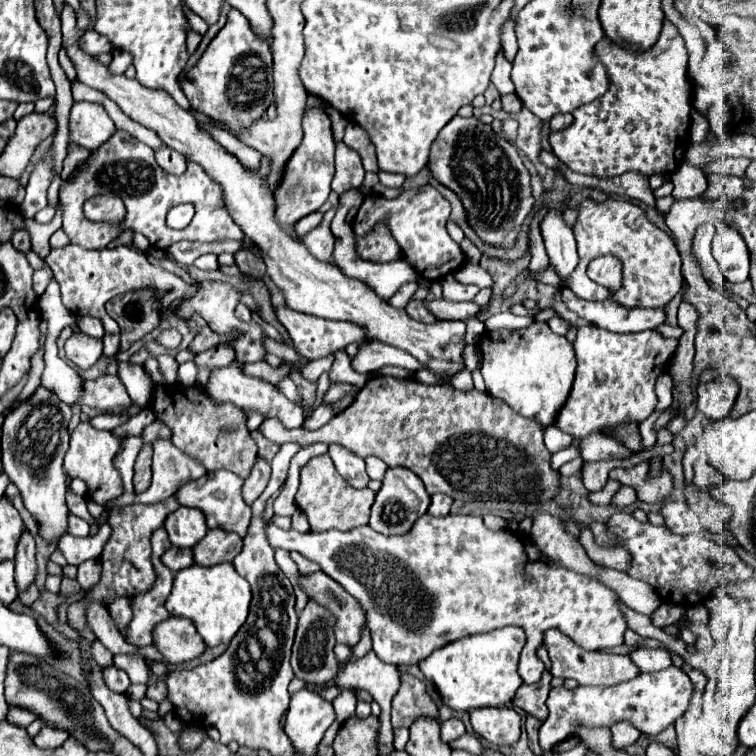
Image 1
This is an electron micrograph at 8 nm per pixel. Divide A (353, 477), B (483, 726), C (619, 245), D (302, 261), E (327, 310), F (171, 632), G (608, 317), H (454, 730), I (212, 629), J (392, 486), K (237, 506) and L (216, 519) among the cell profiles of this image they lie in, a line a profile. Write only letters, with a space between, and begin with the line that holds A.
A
B
C
D E
F
G
H
I
J
K L

